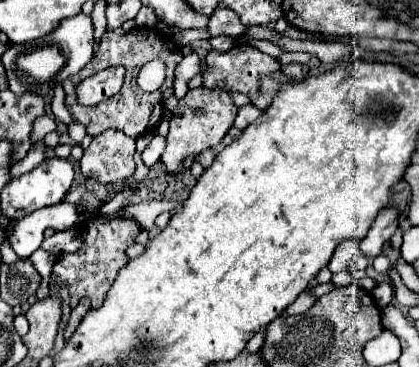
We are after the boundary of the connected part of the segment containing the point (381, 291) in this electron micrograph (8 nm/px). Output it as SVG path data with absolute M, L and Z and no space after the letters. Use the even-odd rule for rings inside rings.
M387 282L378 283L371 292L372 296L377 299L375 303L383 308L389 305L394 297L394 290L391 284Z

